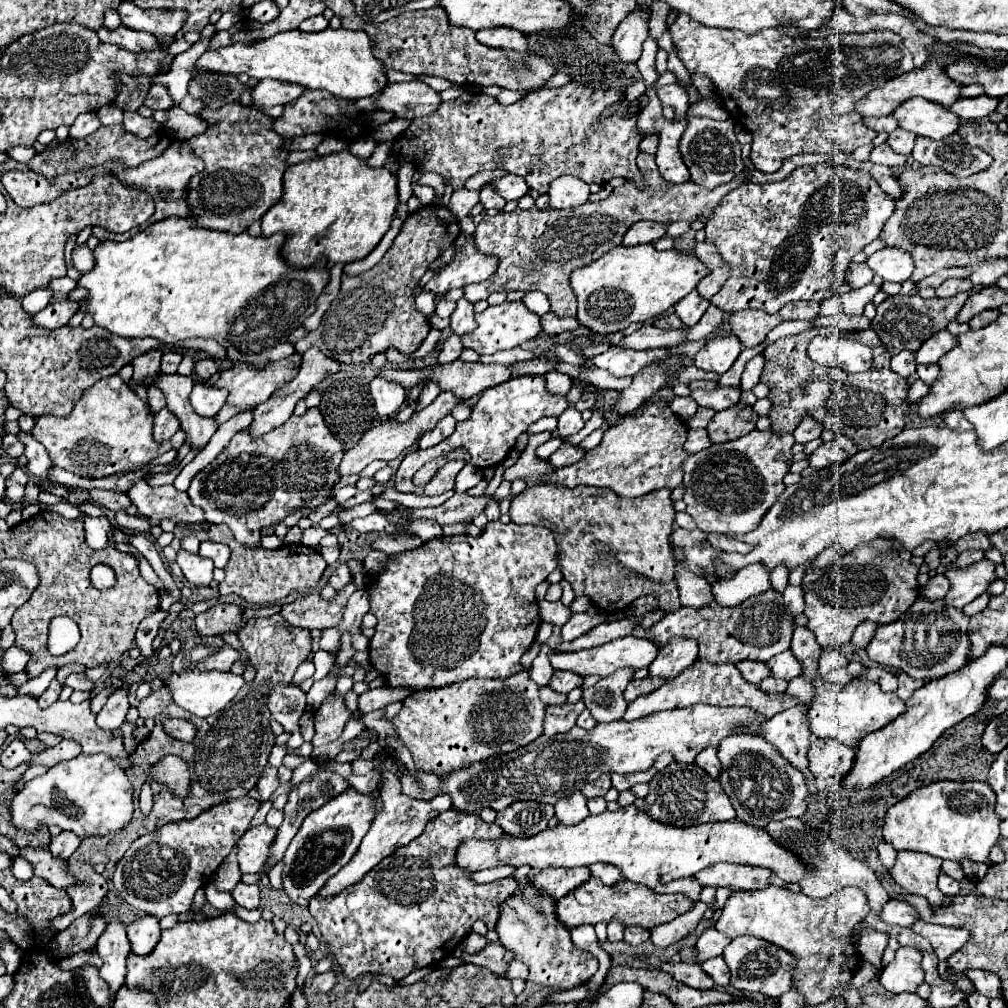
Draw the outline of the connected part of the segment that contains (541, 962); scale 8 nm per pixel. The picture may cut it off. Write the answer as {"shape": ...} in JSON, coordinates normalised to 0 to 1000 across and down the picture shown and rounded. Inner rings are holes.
{"shape":[[[531,863],[525,867],[523,881],[513,879],[509,889],[505,889],[495,899],[495,911],[491,917],[491,925],[495,927],[495,935],[501,937],[503,942],[511,946],[511,950],[525,960],[525,972],[537,978],[545,978],[551,982],[566,982],[580,976],[592,964],[592,950],[566,935],[564,921],[555,915],[551,905],[551,893],[533,883],[527,875]]]}

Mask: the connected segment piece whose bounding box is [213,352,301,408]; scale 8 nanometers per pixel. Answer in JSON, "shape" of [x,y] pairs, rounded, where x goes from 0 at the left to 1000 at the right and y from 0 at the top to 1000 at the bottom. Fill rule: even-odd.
{"shape":[[[289,351],[287,355],[267,359],[263,367],[251,367],[251,363],[243,363],[243,359],[233,359],[229,365],[219,369],[219,375],[211,381],[213,385],[225,385],[227,395],[225,401],[243,405],[251,401],[263,399],[281,379],[291,377],[295,371],[295,363],[299,361],[299,351]]]}

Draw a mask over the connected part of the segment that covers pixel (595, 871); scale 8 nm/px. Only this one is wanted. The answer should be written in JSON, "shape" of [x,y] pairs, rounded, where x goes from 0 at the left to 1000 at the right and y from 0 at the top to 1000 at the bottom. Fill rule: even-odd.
{"shape":[[[588,857],[584,859],[586,863],[586,869],[598,873],[602,879],[608,879],[612,877],[612,873],[616,871],[616,863],[612,863],[610,859],[600,859],[600,857]]]}

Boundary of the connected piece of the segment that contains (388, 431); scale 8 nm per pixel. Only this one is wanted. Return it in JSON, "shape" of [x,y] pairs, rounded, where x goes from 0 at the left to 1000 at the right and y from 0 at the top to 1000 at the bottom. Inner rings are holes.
{"shape":[[[438,389],[438,391],[436,391],[436,393],[434,393],[424,405],[412,409],[404,419],[392,419],[392,417],[386,417],[386,419],[382,419],[382,421],[378,421],[378,423],[368,425],[352,444],[348,444],[348,446],[342,448],[342,452],[340,452],[340,456],[338,456],[338,462],[336,462],[338,472],[344,472],[344,470],[356,470],[356,468],[358,468],[364,460],[368,460],[370,456],[382,456],[382,458],[392,456],[396,450],[404,448],[404,446],[406,446],[406,444],[418,435],[418,431],[428,429],[428,427],[432,425],[432,421],[434,421],[438,415],[441,415],[443,411],[447,411],[453,399],[457,399],[457,397],[451,395],[451,391]]]}

